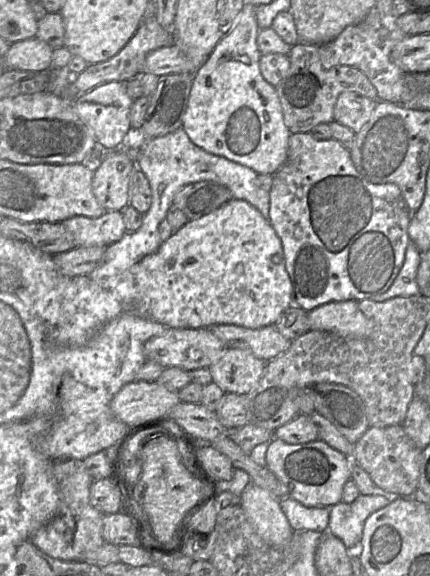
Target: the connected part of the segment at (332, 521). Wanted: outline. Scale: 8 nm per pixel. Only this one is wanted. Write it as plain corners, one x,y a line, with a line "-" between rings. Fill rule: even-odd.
360,494
353,502
340,502
331,507
328,532
338,537
350,551
356,551
362,539
366,519
389,505
395,498

